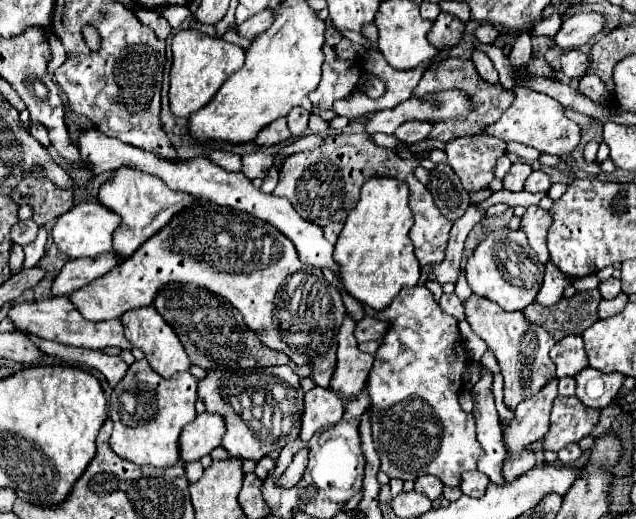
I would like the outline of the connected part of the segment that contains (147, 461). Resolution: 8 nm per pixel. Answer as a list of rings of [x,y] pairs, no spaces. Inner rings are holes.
[[[146,360],[134,362],[110,396],[108,414],[114,422],[110,448],[120,458],[138,466],[176,466],[180,462],[180,432],[184,424],[190,424],[196,418],[196,388],[198,380],[190,372],[180,372],[166,380],[158,376]]]

